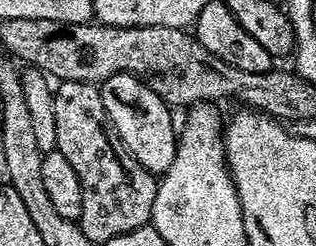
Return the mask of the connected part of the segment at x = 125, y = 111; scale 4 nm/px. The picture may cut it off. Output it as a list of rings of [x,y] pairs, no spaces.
[[[116,73],[100,82],[103,107],[113,124],[113,130],[127,147],[127,151],[147,172],[160,175],[166,173],[175,163],[175,151],[179,136],[178,126],[173,126],[170,106],[147,83],[140,81],[133,73]]]

